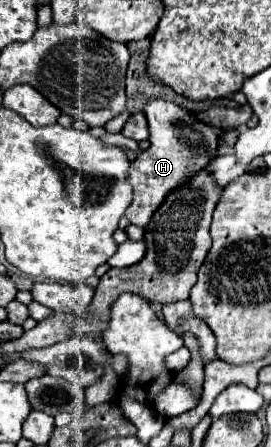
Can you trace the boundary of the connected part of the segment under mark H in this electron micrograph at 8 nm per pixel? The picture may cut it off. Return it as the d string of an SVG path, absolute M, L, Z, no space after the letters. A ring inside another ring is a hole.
M151 100L145 106L145 116L149 122L149 142L151 146L137 154L137 158L129 166L129 184L133 186L133 202L127 208L125 216L135 226L147 226L165 194L177 190L185 182L189 182L191 174L207 172L209 164L219 148L221 132L213 126L207 126L191 116L189 110L179 108L167 100Z

